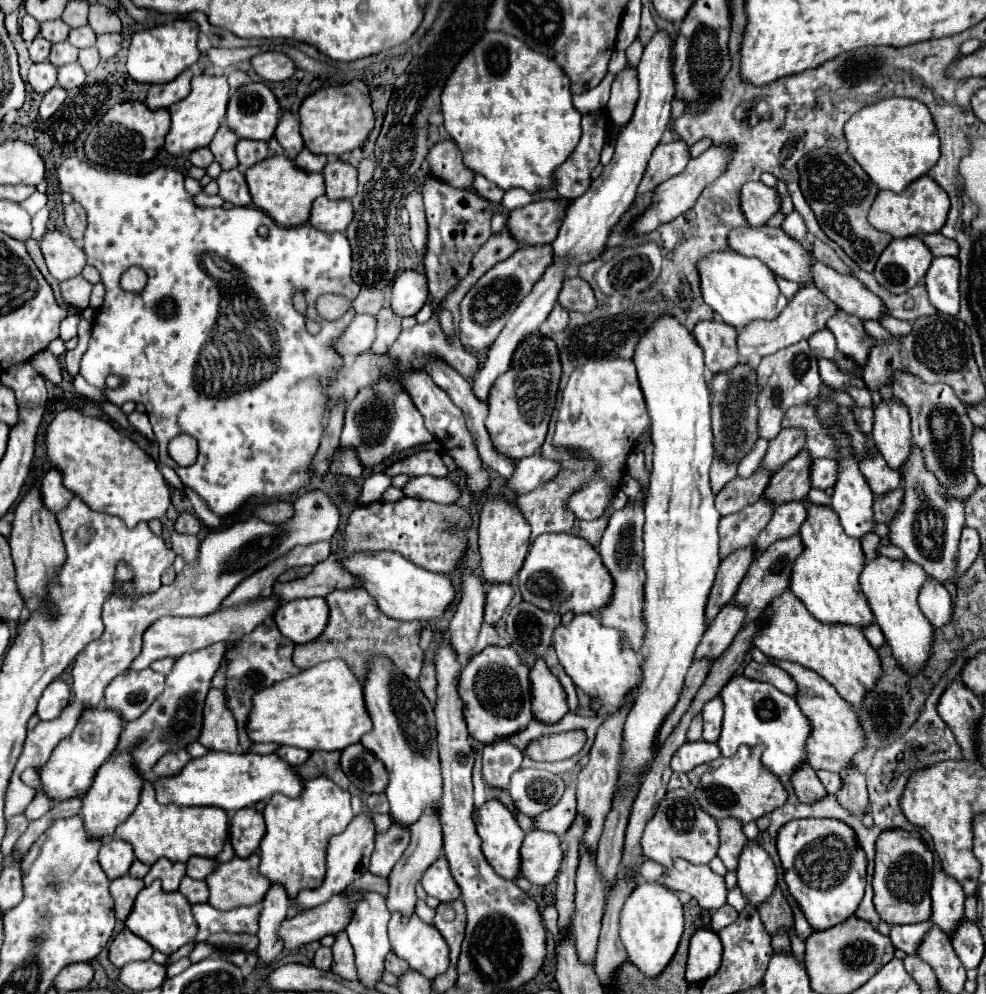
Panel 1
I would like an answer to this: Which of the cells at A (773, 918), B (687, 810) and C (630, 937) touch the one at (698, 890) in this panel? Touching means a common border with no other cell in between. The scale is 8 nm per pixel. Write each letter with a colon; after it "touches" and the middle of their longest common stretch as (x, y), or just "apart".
A: apart
B: touches (687, 861)
C: touches (667, 887)

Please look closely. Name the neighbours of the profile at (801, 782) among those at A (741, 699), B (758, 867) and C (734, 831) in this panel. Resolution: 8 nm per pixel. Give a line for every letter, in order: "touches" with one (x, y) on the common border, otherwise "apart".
A: touches (798, 770)
B: apart
C: apart

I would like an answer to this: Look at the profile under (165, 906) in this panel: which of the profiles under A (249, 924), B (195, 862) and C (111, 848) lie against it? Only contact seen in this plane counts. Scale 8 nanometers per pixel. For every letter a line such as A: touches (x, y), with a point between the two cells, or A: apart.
A: touches (195, 921)
B: apart
C: apart

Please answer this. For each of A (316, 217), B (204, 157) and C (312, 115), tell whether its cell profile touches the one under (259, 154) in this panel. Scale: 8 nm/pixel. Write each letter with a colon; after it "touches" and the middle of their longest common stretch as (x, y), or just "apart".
A: apart
B: apart
C: apart

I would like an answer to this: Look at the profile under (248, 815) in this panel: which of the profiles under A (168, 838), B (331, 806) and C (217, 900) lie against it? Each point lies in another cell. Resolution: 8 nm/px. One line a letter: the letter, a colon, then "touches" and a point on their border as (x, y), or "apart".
A: touches (228, 825)
B: touches (264, 833)
C: touches (247, 856)

